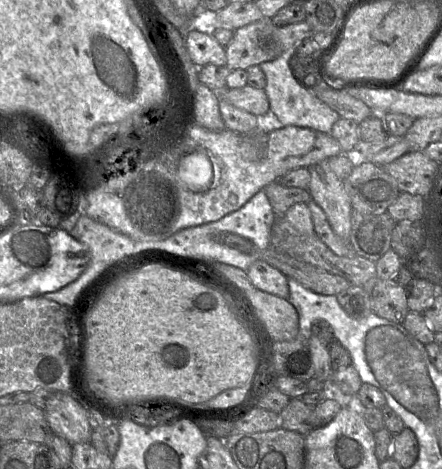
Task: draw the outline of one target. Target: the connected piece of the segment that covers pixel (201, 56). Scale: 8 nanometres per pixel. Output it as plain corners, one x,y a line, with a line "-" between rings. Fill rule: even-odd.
191,30
185,41
191,60
199,68
207,64
227,65
225,47
220,45
211,33

